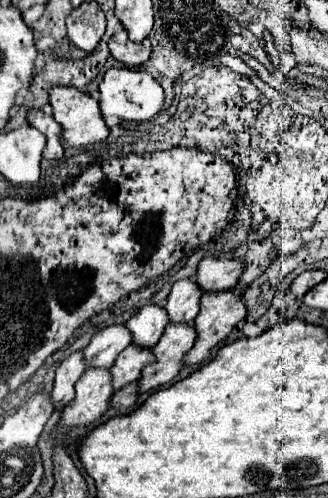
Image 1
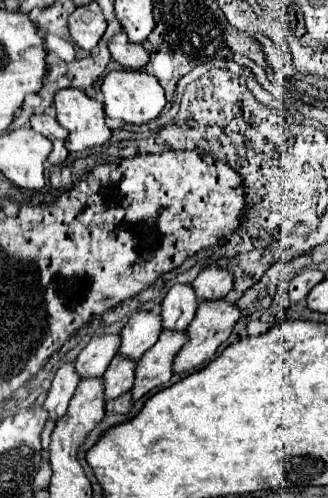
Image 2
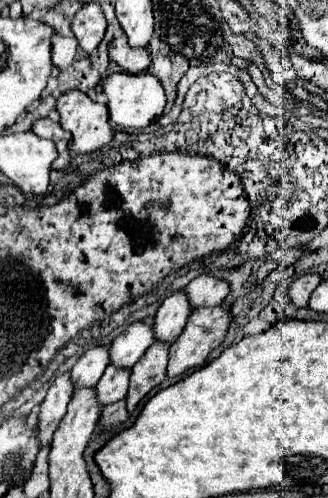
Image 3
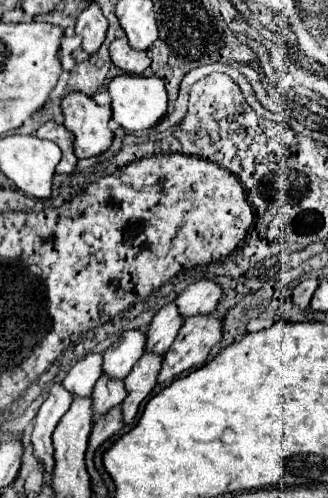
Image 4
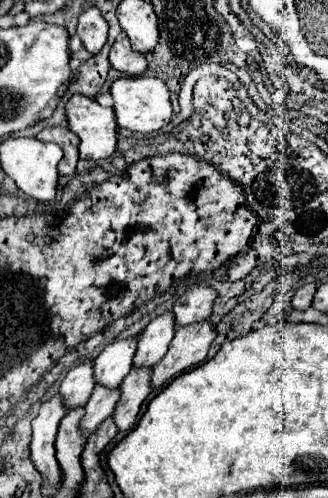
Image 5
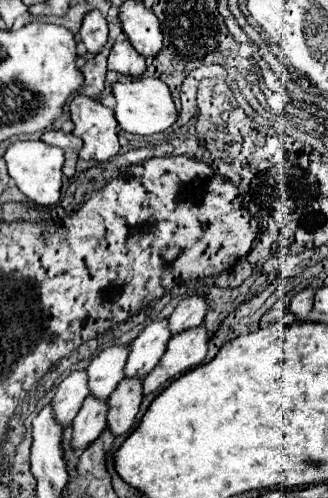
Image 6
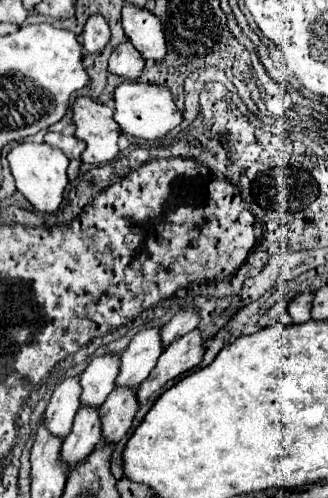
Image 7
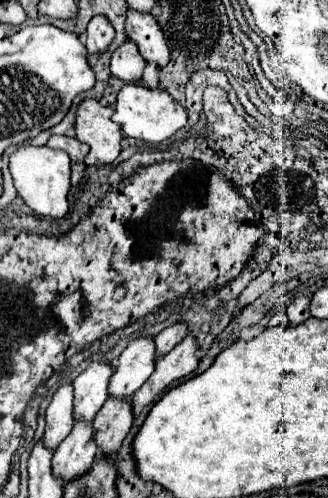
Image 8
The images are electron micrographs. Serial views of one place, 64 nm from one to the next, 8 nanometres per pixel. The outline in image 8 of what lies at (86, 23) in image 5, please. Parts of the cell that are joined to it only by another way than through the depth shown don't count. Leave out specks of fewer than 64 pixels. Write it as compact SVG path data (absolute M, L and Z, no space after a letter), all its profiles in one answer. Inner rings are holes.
M94 16L88 22L84 46L86 46L88 54L100 54L100 52L104 52L110 46L112 38L114 38L112 24L104 16Z

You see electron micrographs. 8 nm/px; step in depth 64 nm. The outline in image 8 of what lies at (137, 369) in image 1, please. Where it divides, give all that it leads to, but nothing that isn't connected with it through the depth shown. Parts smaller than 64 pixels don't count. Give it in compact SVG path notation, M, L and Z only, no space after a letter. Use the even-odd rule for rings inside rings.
M76 420L70 436L66 436L58 446L52 458L52 470L64 482L70 482L82 476L86 470L90 470L98 454L98 448L92 436L94 436L92 424L84 424L84 420Z

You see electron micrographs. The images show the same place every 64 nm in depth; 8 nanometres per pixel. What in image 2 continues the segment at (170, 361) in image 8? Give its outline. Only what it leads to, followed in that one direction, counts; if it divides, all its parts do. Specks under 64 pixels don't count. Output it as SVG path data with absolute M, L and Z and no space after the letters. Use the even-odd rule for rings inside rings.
M216 298L216 300L202 300L198 304L198 312L194 316L194 320L188 326L188 344L184 344L184 348L178 352L176 360L174 360L174 372L186 372L186 370L194 370L200 368L202 364L206 364L208 360L212 360L212 356L216 354L216 348L228 340L228 336L234 330L234 324L238 322L238 318L242 316L240 308L230 302L228 298Z

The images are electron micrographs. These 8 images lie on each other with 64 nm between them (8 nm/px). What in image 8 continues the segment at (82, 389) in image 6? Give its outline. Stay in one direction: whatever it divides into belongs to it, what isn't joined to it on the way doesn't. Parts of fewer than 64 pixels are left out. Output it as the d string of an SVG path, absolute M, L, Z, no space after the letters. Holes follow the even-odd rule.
M64 384L54 392L52 402L46 408L44 444L48 448L58 448L58 444L70 434L72 424L74 424L72 408L74 408L72 384Z

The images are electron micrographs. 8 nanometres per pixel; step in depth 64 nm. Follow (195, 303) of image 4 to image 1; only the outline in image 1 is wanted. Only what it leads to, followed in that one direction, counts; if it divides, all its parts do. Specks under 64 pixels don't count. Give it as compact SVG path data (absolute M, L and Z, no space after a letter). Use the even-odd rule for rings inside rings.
M204 256L198 264L196 280L202 290L230 290L244 272L244 260L220 256Z

